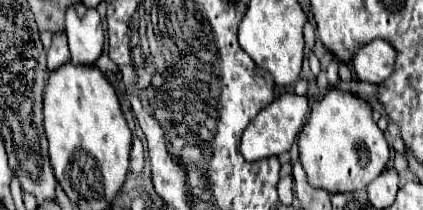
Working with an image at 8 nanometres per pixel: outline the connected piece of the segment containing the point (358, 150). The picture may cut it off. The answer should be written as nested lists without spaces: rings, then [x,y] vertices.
[[[336,88],[314,102],[308,122],[298,134],[298,148],[308,182],[330,194],[364,190],[382,174],[390,154],[382,130],[372,120],[372,108],[368,102]]]

